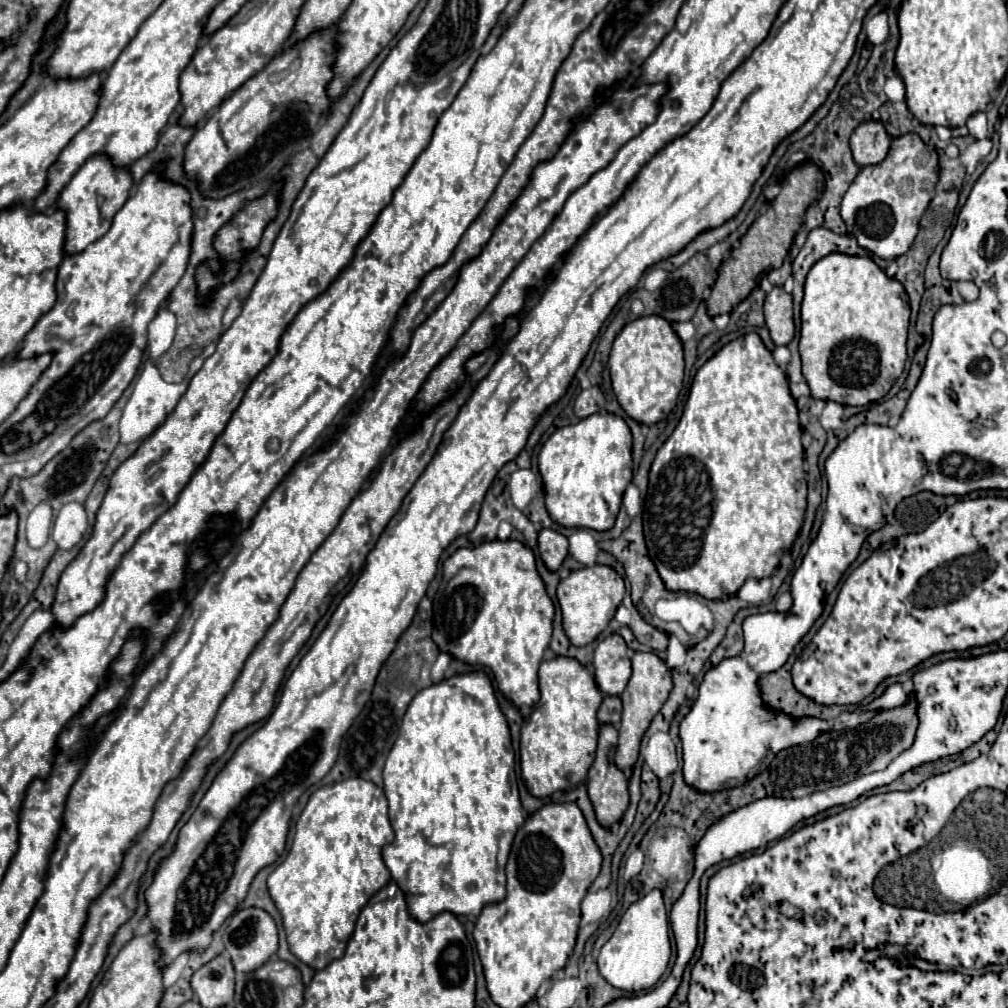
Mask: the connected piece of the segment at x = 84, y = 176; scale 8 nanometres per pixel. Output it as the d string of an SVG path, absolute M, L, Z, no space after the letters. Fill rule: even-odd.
M97 154L89 158L77 174L69 180L69 184L63 188L59 200L57 200L57 210L65 212L65 252L67 254L79 254L85 250L89 244L93 244L97 238L101 238L109 226L117 210L127 202L129 190L133 186L133 178L127 168L115 168L105 154Z

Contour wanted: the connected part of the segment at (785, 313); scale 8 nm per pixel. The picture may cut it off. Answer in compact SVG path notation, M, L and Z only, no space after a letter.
M775 286L767 294L763 310L765 310L765 324L769 328L771 340L777 346L787 346L795 334L791 296L781 286Z

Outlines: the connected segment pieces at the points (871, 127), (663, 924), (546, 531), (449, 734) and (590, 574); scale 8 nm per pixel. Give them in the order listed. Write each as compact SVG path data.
M863 122L855 128L849 140L851 154L857 166L869 166L869 164L879 164L891 146L891 138L885 132L881 122Z
M651 890L647 896L643 896L627 908L627 912L621 916L617 930L601 948L597 958L601 976L619 990L643 992L657 984L671 958L667 910L659 890Z
M543 528L539 532L539 554L549 572L561 568L563 560L567 558L567 538L551 528Z
M471 672L471 674L453 676L449 680L443 680L439 684L433 684L433 686L421 690L413 698L413 702L409 704L409 708L403 716L403 724L401 724L397 742L393 744L383 768L383 790L385 796L387 796L387 802L389 802L389 820L391 820L391 826L395 830L395 840L383 848L383 860L385 860L385 864L391 872L393 882L403 890L405 900L407 900L407 908L409 908L409 914L411 914L413 920L425 924L441 912L451 912L451 914L457 914L457 916L479 916L483 906L497 904L505 898L507 856L509 856L517 828L525 822L513 764L515 764L515 754L513 754L513 748L511 748L509 726L507 726L505 716L499 710L491 680L485 674Z
M587 566L573 570L565 580L557 586L557 600L563 616L563 630L573 646L591 644L613 620L617 606L623 602L625 584L623 578L609 566Z

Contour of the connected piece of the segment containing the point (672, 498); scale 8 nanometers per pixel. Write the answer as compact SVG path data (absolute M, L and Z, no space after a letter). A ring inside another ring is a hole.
M751 332L743 338L729 342L697 370L683 416L681 416L675 432L669 436L669 440L657 450L657 456L651 464L649 490L647 490L647 498L645 498L645 510L643 510L643 532L645 532L649 558L655 564L667 590L699 594L707 600L719 600L725 596L733 596L743 586L743 582L747 578L755 578L755 580L769 578L777 570L783 552L787 552L791 548L791 544L797 538L797 532L801 530L805 504L807 504L807 482L805 482L805 472L803 472L801 434L803 434L803 430L797 420L797 406L795 406L795 400L791 398L787 376L775 364L771 352L763 346L759 334Z

